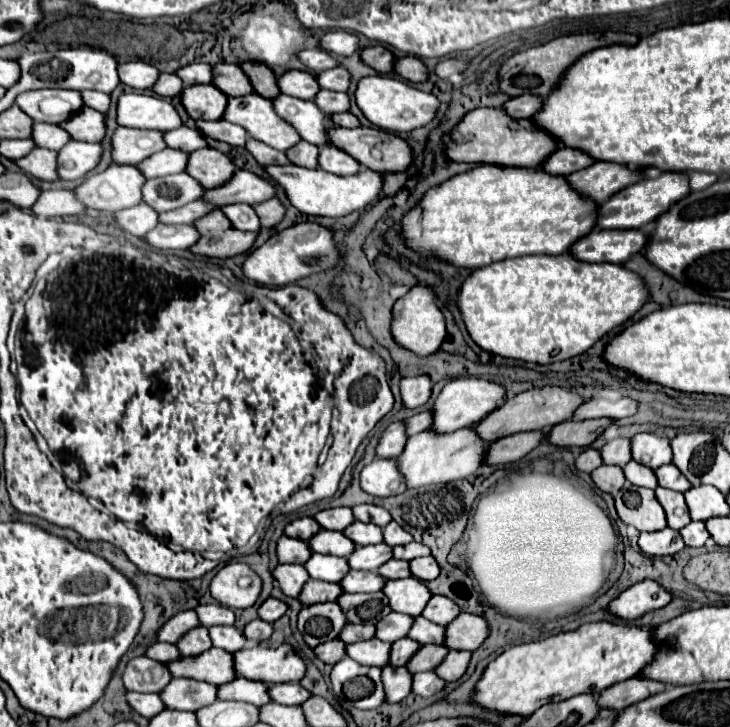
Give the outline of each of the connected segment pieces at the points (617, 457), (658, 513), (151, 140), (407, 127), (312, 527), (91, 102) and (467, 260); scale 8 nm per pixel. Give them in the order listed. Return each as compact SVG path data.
M616 438L610 440L602 450L602 460L604 464L616 464L616 466L624 466L632 460L632 442L628 438Z
M632 486L628 490L636 490L640 492L642 496L642 502L638 508L630 510L624 506L622 502L622 494L616 496L616 510L618 510L618 516L622 518L624 524L630 524L634 528L638 528L640 532L656 532L656 530L662 530L666 528L666 514L664 514L664 508L658 504L656 496L654 496L654 490L650 488L638 488L638 486Z
M118 126L112 136L112 158L118 164L140 164L148 156L166 148L162 132Z
M380 74L366 76L358 82L356 104L374 126L388 130L388 132L410 132L418 126L426 126L428 122L434 120L434 116L440 108L440 100L434 94L412 88L398 78L380 76Z
M296 518L286 526L286 536L300 538L300 540L310 540L320 532L320 524L314 518Z
M88 90L88 92L82 92L84 96L84 104L98 110L98 112L108 112L110 108L110 96L104 94L104 92L98 92L98 90Z
M476 166L444 184L430 188L420 204L402 220L402 236L418 254L434 254L460 268L480 268L504 258L526 254L564 254L580 238L590 234L598 222L598 202L574 190L564 176L552 176L542 168Z

